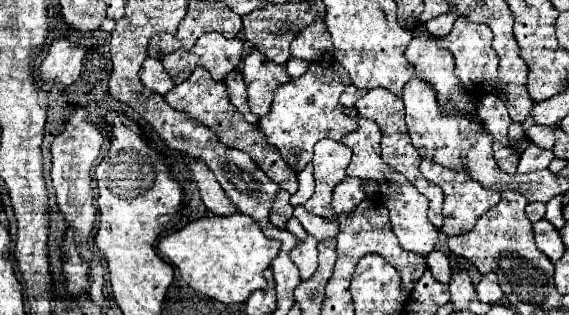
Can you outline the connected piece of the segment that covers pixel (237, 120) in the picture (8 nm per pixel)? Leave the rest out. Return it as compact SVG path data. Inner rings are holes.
M196 67L192 71L192 75L186 79L186 83L176 85L172 91L168 91L168 95L164 95L164 99L168 101L170 107L180 109L184 113L188 113L192 119L200 121L202 125L206 125L208 129L212 129L218 137L220 143L224 143L226 147L232 149L240 149L244 153L248 153L252 157L252 161L276 183L280 185L284 191L288 193L296 193L298 189L298 179L296 179L296 171L280 157L278 149L274 145L270 145L266 139L262 139L264 135L260 133L260 129L256 125L250 125L244 121L244 115L240 115L240 111L236 111L236 107L232 107L226 87L222 81L214 81L206 69Z

